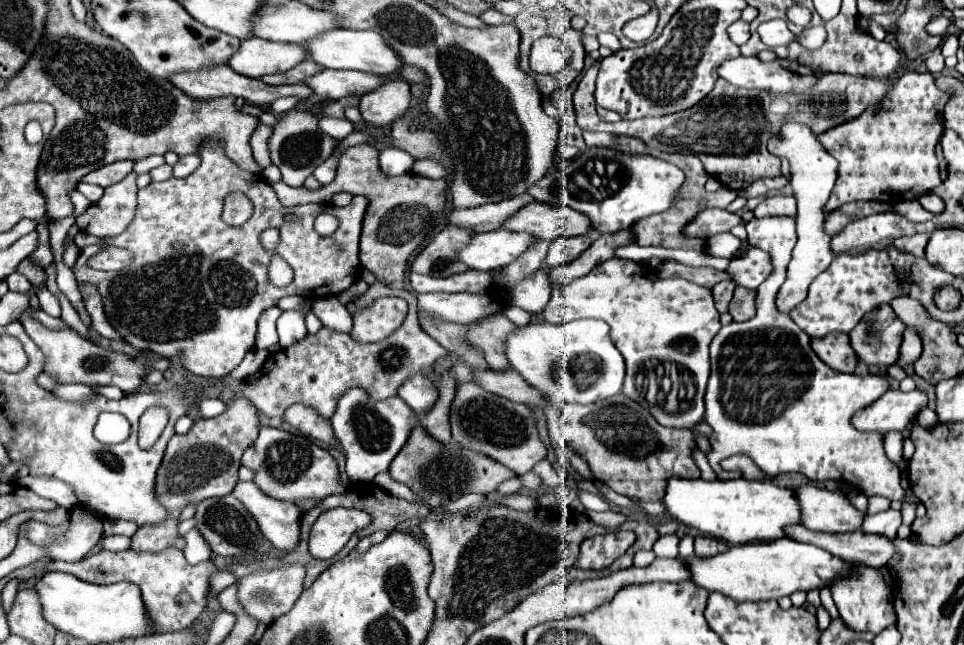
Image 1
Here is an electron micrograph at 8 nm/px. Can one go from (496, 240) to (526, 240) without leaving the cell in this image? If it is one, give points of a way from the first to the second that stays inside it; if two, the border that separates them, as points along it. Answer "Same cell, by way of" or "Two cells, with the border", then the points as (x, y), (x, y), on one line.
Same cell, by way of (511, 245)

